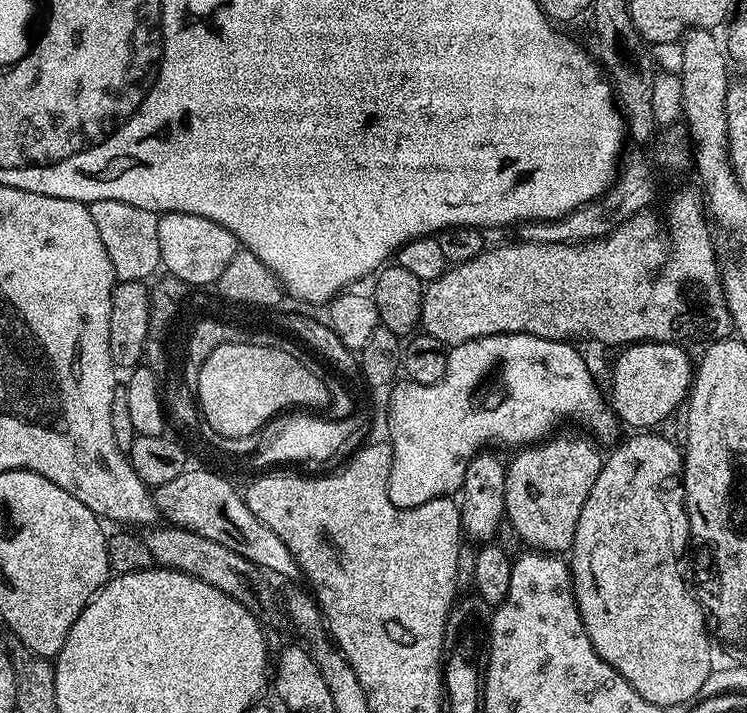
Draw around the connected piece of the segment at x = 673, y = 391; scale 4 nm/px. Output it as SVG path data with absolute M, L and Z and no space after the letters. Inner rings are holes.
M632 342L627 346L621 347L619 349L620 357L617 358L616 361L612 364L612 400L610 396L610 407L618 417L619 423L621 425L629 424L632 427L632 430L652 430L657 426L656 424L660 424L664 419L667 418L668 415L671 414L672 411L675 410L676 407L683 405L685 401L687 401L690 395L690 389L692 386L692 381L694 379L694 360L691 360L688 357L688 352L684 349L684 346L681 346L679 343L673 342L670 344L657 344L655 342Z

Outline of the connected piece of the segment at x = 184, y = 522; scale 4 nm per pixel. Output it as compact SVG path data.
M193 466L189 475L178 474L178 478L159 485L154 492L157 513L163 519L165 516L168 519L165 521L169 525L177 528L185 528L191 532L196 528L200 528L202 530L202 538L210 538L210 542L222 542L222 546L227 546L228 549L234 550L234 554L242 554L242 558L254 562L257 566L264 569L265 573L271 574L273 577L275 577L274 575L285 576L288 580L294 579L295 576L299 577L301 570L294 558L294 554L290 554L286 542L282 542L282 538L278 538L278 534L274 534L274 530L270 530L270 526L266 526L266 522L258 524L260 526L260 534L220 534L220 522L228 522L228 518L224 518L214 506L210 506L210 502L206 502L198 494L200 490L204 490L204 486L198 488L200 480L212 480L210 473L210 468Z

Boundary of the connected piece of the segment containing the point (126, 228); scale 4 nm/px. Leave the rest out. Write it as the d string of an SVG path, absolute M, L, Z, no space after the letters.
M106 199L89 205L91 218L98 234L105 243L106 252L110 255L111 265L114 266L117 281L138 281L149 279L149 275L160 263L160 249L158 247L159 215L150 210L143 210L138 206L131 206L126 202L116 202Z

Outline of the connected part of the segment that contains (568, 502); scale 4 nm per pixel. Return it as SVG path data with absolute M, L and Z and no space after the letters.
M554 434L540 441L539 444L527 445L519 449L506 466L505 519L513 526L519 541L525 547L549 554L562 554L571 549L578 515L582 512L582 506L585 505L585 500L603 464L602 452L596 448L594 444L596 442L591 437L576 434L560 435Z

